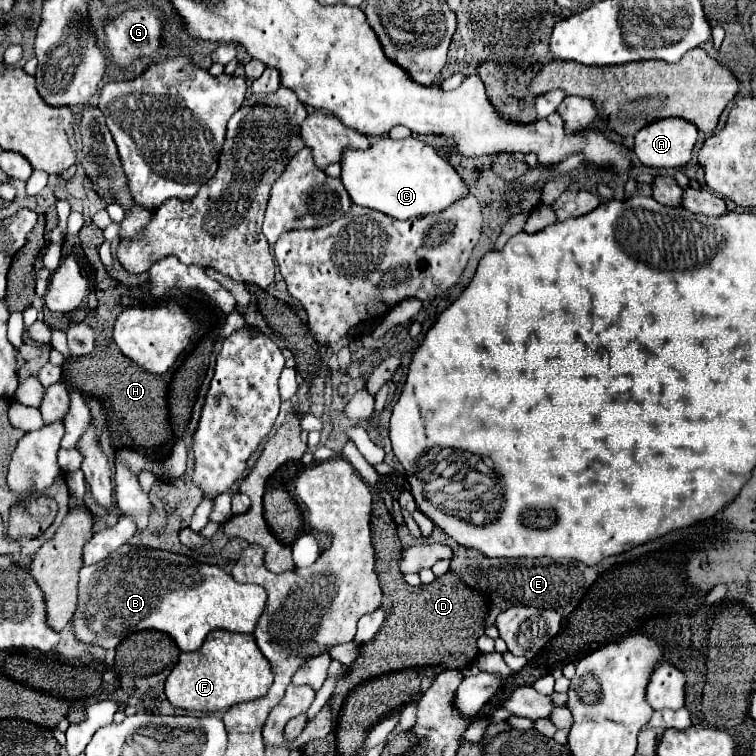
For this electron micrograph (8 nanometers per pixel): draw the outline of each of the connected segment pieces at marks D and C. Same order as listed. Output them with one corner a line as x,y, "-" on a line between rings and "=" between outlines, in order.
380,495
374,497
374,507
370,515
372,541
376,549
376,571
380,575
382,587
382,609
386,611
386,621
380,631
360,647
360,657
352,663
348,679
342,679
332,693
332,715
339,716
346,695
360,683
374,677
402,671
418,665
444,665
446,669
464,669
478,657
476,639
484,635
484,617
488,609
488,599
472,589
468,589
456,573
448,571
436,577
430,585
410,587
400,573
399,562
402,545
396,533
396,525
388,515
388,509
=
390,137
374,139
364,151
344,147
340,169
340,181
354,205
370,207
396,219
438,213
468,195
468,189
454,167
430,145
414,137
402,141

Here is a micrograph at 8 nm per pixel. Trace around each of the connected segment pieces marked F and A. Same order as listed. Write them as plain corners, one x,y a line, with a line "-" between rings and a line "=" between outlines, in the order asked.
228,631
210,633
198,651
182,653
176,667
164,683
166,699
190,711
220,711
236,703
260,699
274,683
268,659
262,657
252,635
236,635
=
660,119
636,133
634,153
654,169
680,169
690,157
698,137
696,125
684,119

